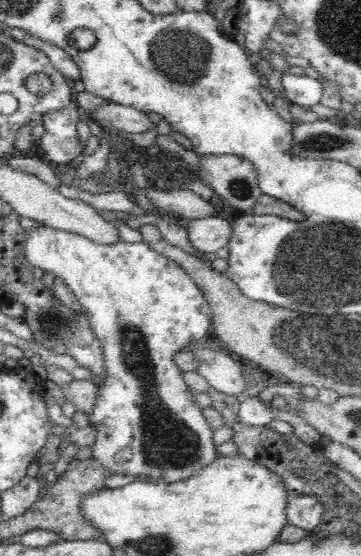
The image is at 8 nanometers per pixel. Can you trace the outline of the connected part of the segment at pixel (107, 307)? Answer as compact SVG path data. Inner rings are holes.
M46 225L32 228L27 231L27 243L25 243L25 254L31 265L37 269L41 269L44 273L52 273L55 278L61 277L69 284L69 288L77 295L81 307L87 312L95 336L101 342L103 348L103 369L104 375L100 377L96 383L95 407L87 421L88 427L95 431L95 441L91 446L91 457L96 459L101 467L104 467L110 475L129 475L135 479L143 479L143 481L164 481L168 484L177 483L177 481L185 481L197 475L207 468L207 465L214 464L219 459L220 453L217 452L217 445L213 441L215 437L215 429L211 427L211 423L207 421L207 417L203 415L203 407L197 405L193 390L187 385L185 377L183 377L183 369L179 365L175 365L175 355L185 351L185 347L189 347L191 343L197 343L205 339L213 338L211 308L195 281L170 257L163 255L161 252L155 251L144 241L139 243L128 243L123 239L110 244L102 244L94 242L87 237L77 235L75 233L59 232L51 229Z

